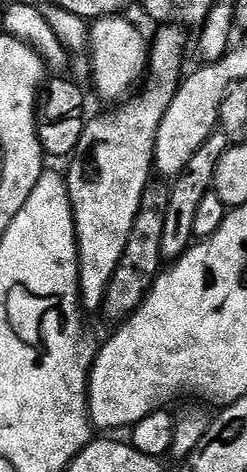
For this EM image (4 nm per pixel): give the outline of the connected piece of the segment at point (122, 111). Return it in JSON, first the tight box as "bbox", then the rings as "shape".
{"bbox":[65,25,185,312],"shape":[[[163,25],[154,41],[152,39],[151,46],[149,49],[150,57],[149,62],[147,64],[148,74],[152,75],[153,79],[148,87],[142,91],[141,95],[135,100],[130,98],[126,100],[123,104],[120,104],[117,108],[114,108],[113,112],[109,115],[105,115],[103,117],[95,117],[91,121],[90,119],[84,124],[82,135],[80,137],[80,141],[78,141],[78,145],[73,152],[70,161],[68,162],[69,169],[65,171],[65,184],[68,186],[68,199],[71,201],[72,207],[72,217],[75,221],[76,233],[77,233],[77,264],[79,265],[79,281],[80,281],[80,293],[78,295],[80,306],[86,311],[95,311],[97,312],[104,306],[105,301],[105,293],[107,288],[109,288],[111,277],[114,276],[114,271],[121,263],[121,259],[125,254],[126,245],[131,242],[132,231],[134,227],[134,231],[140,218],[140,209],[142,203],[142,197],[145,195],[145,190],[149,186],[151,179],[149,179],[149,175],[152,176],[153,168],[154,168],[154,149],[156,149],[156,135],[158,133],[159,125],[175,95],[175,90],[178,88],[179,83],[179,69],[181,67],[181,63],[183,61],[183,51],[185,49],[185,35],[182,31],[184,31],[180,26],[177,25]]]}

